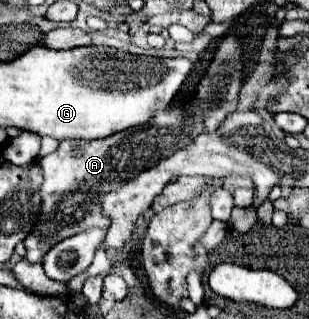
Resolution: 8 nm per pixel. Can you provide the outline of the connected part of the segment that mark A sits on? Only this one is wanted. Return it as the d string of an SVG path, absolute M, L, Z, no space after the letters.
M235 35L223 37L223 41L219 43L213 55L211 65L207 67L203 79L195 89L189 107L161 109L159 113L155 113L151 121L147 121L147 125L125 129L113 133L111 137L93 139L93 141L65 139L59 143L57 151L41 157L39 165L45 177L41 187L43 209L39 221L35 223L35 229L25 239L25 247L27 247L25 259L29 263L39 263L41 257L61 239L83 233L91 227L105 229L109 221L101 215L101 207L97 201L101 193L125 185L129 179L137 177L143 169L157 165L163 157L169 157L177 149L189 145L197 135L215 131L221 125L221 121L237 109L239 89L243 81L241 53L243 53L243 45Z

